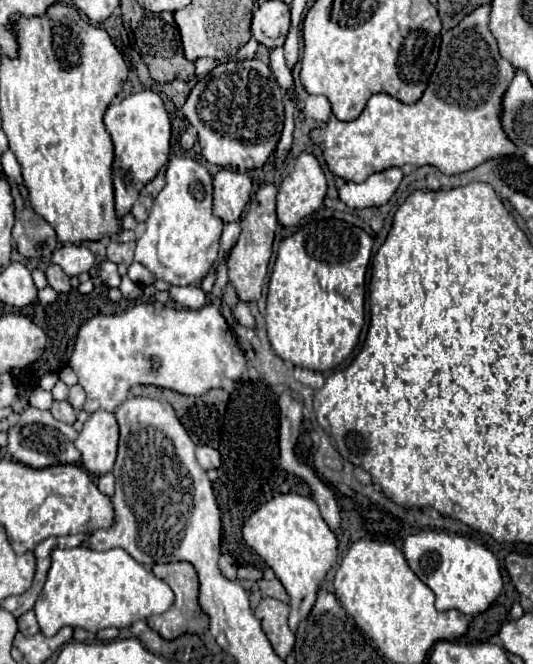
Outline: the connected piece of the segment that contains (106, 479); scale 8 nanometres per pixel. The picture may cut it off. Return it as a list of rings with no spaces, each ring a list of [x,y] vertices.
[[[110,472],[104,474],[104,476],[100,476],[100,478],[96,480],[96,484],[98,484],[100,492],[104,492],[108,498],[114,496],[114,476],[112,476]]]

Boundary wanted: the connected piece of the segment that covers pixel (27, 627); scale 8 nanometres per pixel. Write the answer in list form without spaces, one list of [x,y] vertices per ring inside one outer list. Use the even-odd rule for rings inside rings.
[[[26,612],[24,616],[20,616],[20,620],[18,620],[18,632],[20,632],[22,636],[34,636],[38,630],[40,630],[40,628],[38,628],[38,624],[36,624],[34,612]]]

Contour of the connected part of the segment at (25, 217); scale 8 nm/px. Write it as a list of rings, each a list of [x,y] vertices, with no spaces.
[[[6,176],[6,180],[12,188],[12,198],[14,198],[14,206],[16,206],[16,214],[14,214],[16,224],[14,224],[14,230],[12,230],[16,250],[32,262],[50,258],[52,250],[58,244],[54,228],[44,218],[40,218],[34,210],[26,208],[16,182],[10,180],[8,176]]]

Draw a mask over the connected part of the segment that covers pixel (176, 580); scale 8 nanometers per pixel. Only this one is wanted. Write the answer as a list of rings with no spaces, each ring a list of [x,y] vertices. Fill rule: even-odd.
[[[170,562],[170,564],[156,564],[152,568],[154,576],[164,580],[172,592],[176,594],[176,600],[172,604],[172,608],[160,616],[150,616],[148,618],[148,624],[152,630],[156,630],[162,638],[166,640],[172,640],[172,638],[178,638],[186,632],[196,632],[200,634],[206,626],[208,626],[208,618],[206,614],[200,612],[200,606],[198,606],[198,576],[196,576],[196,570],[190,562]],[[202,614],[202,616],[200,616]]]

